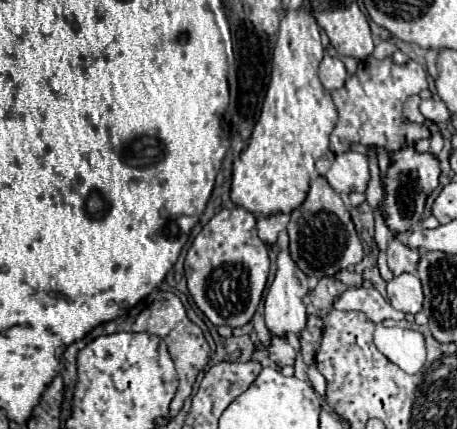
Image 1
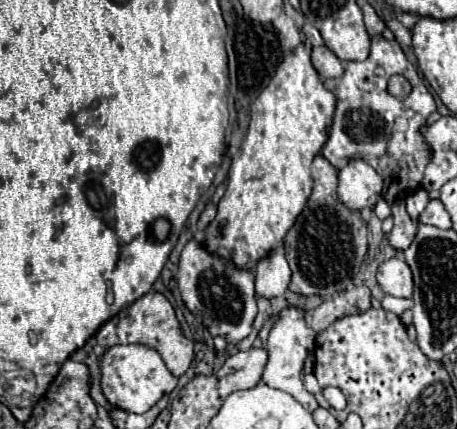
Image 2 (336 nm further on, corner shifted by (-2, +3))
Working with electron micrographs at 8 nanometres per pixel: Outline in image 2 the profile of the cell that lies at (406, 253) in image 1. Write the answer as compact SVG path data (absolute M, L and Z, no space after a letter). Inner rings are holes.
M397 199L391 205L391 211L393 211L395 225L393 231L389 233L389 245L395 249L407 249L417 235L417 223L413 223L413 219L407 215L403 199Z

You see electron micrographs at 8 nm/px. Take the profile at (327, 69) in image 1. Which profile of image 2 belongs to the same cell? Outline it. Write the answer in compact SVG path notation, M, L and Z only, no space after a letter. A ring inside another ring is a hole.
M325 45L313 47L311 63L313 63L313 67L315 67L315 71L319 73L321 79L341 77L341 75L343 75L343 63L341 63L339 57L337 57L333 51L329 51Z

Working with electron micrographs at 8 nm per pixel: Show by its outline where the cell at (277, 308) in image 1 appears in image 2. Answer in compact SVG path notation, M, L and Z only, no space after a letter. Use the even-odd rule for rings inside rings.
M283 309L279 313L279 319L275 321L269 339L267 339L267 351L269 351L269 363L263 371L263 381L273 387L273 389L281 389L289 395L293 395L309 413L313 413L319 405L315 401L315 397L303 387L301 381L301 371L303 371L303 363L307 357L307 347L313 347L315 343L315 331L311 327L307 327L303 313L299 309Z

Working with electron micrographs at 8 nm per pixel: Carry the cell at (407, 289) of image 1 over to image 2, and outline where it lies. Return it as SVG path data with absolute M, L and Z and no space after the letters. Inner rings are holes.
M391 257L379 265L377 283L381 289L393 297L411 297L413 293L413 277L407 263L399 257Z

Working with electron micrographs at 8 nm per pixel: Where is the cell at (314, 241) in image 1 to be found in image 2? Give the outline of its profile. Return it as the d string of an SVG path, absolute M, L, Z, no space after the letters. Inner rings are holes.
M323 155L313 159L311 171L315 181L313 193L285 237L285 257L293 271L289 289L305 297L329 297L343 291L363 265L367 253L367 223L363 223L357 211L349 211L337 199L337 169Z

